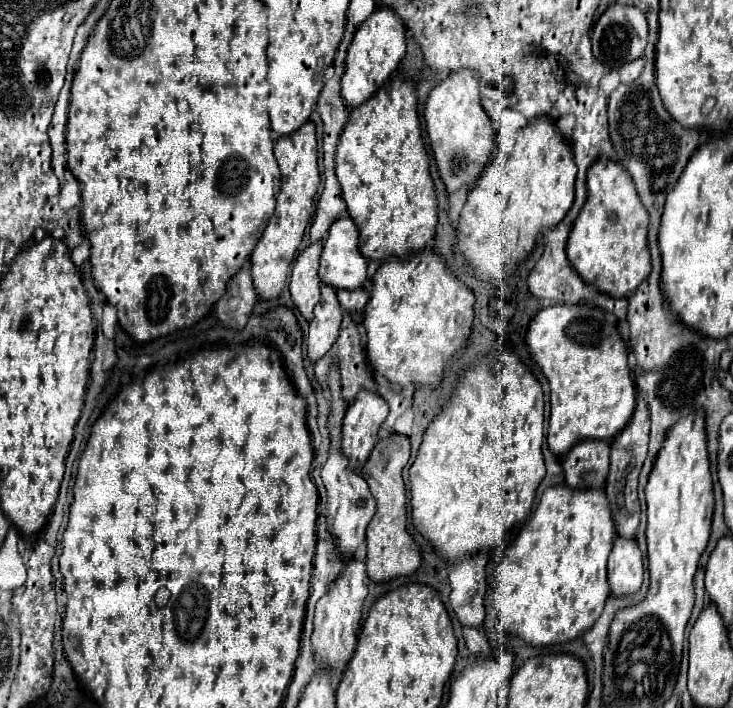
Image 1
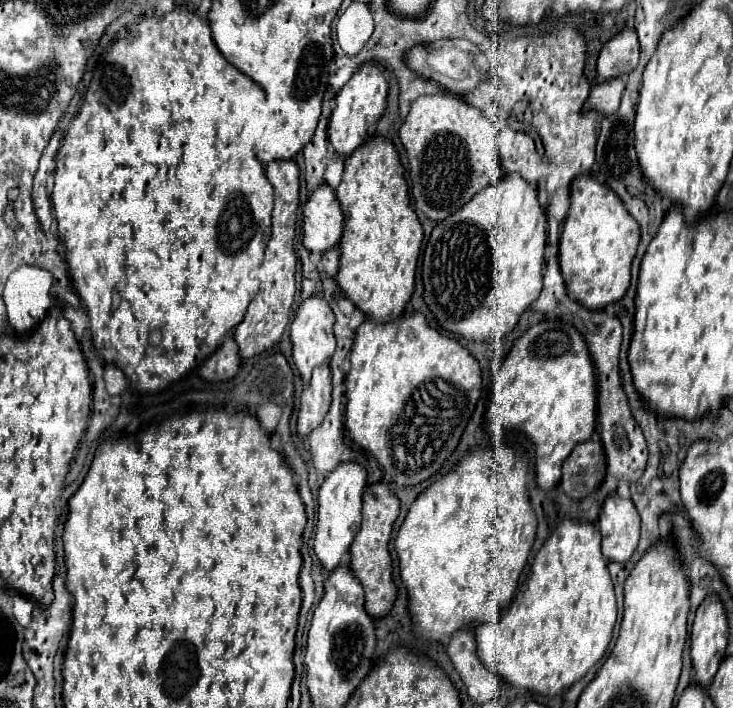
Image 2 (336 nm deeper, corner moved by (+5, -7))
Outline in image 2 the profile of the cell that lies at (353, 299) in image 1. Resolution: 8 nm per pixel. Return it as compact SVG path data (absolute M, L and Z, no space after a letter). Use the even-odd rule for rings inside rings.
M337 249L325 251L325 255L321 255L321 261L317 265L321 275L331 275L331 277L335 277L337 267L339 267L339 251Z

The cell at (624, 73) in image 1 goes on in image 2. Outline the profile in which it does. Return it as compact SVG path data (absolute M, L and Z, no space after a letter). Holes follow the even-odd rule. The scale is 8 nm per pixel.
M609 79L595 85L585 101L585 111L597 111L599 115L613 115L621 103L621 95L625 91L625 79Z

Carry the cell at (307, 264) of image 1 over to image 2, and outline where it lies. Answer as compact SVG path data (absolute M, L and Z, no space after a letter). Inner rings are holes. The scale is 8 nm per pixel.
M319 295L305 299L301 303L301 307L295 313L295 319L291 323L291 343L293 343L293 361L295 367L301 373L301 379L305 385L309 385L311 373L315 367L319 365L329 365L333 351L335 351L335 337L333 337L333 323L335 323L335 315L331 311L331 307L327 305L325 299L321 299Z

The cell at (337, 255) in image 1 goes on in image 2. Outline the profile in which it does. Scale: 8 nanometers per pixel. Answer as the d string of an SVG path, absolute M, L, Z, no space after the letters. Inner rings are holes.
M323 183L319 185L303 207L303 245L309 251L327 251L335 247L343 233L343 211L335 191Z

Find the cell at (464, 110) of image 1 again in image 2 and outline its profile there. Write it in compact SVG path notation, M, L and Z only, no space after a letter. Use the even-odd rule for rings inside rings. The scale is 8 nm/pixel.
M441 93L419 97L399 129L409 159L411 191L415 207L433 221L443 221L459 211L475 193L501 181L501 163L495 147L499 129L477 107Z

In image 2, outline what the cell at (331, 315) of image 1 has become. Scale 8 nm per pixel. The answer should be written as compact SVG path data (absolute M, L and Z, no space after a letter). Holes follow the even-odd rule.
M327 365L313 371L309 387L301 397L301 411L297 417L297 435L307 439L315 427L325 419L331 405L331 371Z

